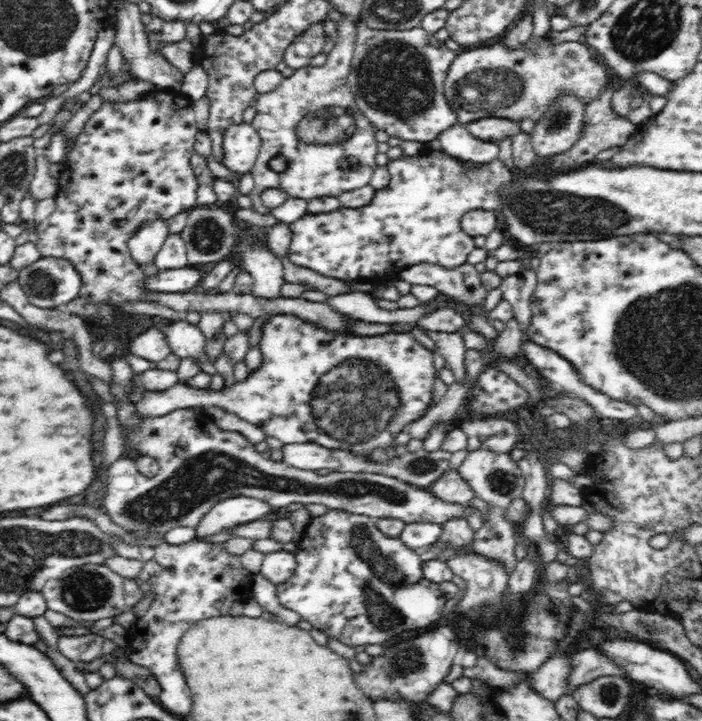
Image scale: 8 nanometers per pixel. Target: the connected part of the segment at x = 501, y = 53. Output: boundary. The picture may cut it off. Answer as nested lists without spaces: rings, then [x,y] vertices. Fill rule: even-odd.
[[[543,36],[530,37],[516,48],[506,47],[501,41],[475,48],[461,49],[444,74],[444,98],[463,125],[490,116],[516,122],[531,118],[536,123],[558,96],[571,94],[587,105],[608,82],[607,67],[596,62],[584,41],[552,45]]]

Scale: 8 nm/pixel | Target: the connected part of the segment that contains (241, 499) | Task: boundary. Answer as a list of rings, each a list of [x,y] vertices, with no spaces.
[[[243,495],[217,500],[197,522],[196,536],[212,536],[212,534],[218,534],[224,530],[229,531],[247,522],[267,518],[271,510],[272,508],[266,502]]]

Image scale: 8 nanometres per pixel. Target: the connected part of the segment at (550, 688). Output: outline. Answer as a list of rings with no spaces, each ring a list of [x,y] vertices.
[[[568,654],[554,655],[549,658],[548,662],[545,662],[538,671],[532,674],[532,678],[530,678],[532,687],[555,703],[567,689],[567,680],[571,670],[570,666],[566,666],[566,664],[570,663],[572,660]]]

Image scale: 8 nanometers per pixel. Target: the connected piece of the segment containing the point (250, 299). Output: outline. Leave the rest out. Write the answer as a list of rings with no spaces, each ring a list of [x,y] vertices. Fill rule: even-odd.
[[[171,92],[164,94],[151,94],[143,96],[135,101],[104,101],[100,108],[93,112],[86,121],[82,132],[77,136],[77,141],[67,154],[62,174],[57,178],[59,191],[55,196],[56,208],[43,221],[37,224],[35,232],[38,240],[36,248],[44,257],[63,258],[76,267],[80,273],[81,288],[79,296],[86,302],[102,304],[109,300],[114,309],[118,309],[124,302],[159,302],[164,306],[185,315],[187,312],[220,312],[228,317],[230,314],[248,314],[253,319],[260,318],[264,314],[295,314],[298,318],[319,326],[324,330],[336,331],[336,333],[350,333],[348,322],[351,318],[334,312],[328,304],[312,302],[298,298],[275,299],[254,297],[252,294],[228,293],[210,294],[194,293],[191,291],[182,293],[156,293],[145,292],[141,288],[141,282],[146,274],[138,266],[135,260],[127,255],[126,242],[133,232],[145,222],[146,219],[169,219],[178,212],[187,212],[196,205],[196,190],[198,182],[196,174],[190,165],[192,154],[194,154],[194,136],[198,134],[195,112],[190,106],[190,99],[184,100],[180,96],[172,96]]]

